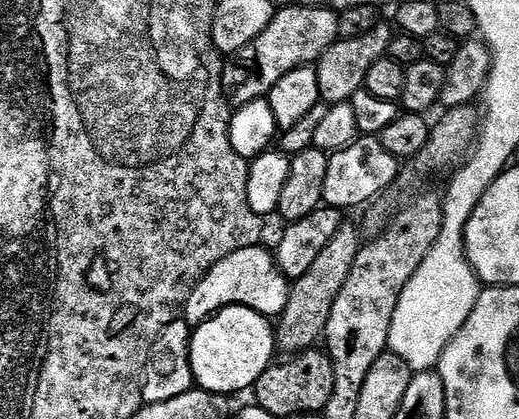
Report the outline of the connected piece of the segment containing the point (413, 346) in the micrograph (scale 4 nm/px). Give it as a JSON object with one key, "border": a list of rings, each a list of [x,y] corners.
{"border":[[[466,236],[454,247],[430,248],[422,268],[422,289],[414,295],[402,295],[402,305],[390,329],[387,350],[402,357],[415,372],[433,370],[443,349],[472,315],[483,290],[466,255]]]}

